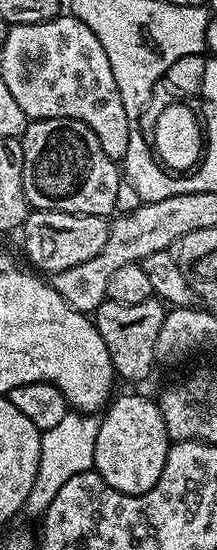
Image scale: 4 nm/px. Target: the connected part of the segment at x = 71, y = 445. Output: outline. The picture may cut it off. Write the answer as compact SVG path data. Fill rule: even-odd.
M74 410L68 411L60 424L53 426L53 430L41 435L41 462L37 466L37 482L33 482L33 490L29 490L29 498L23 504L26 515L42 517L47 508L57 498L57 490L82 472L94 469L95 459L93 450L97 450L97 430L100 417L95 414L84 414Z

